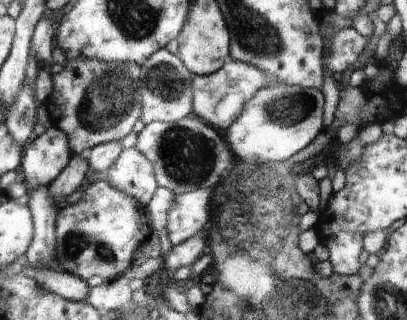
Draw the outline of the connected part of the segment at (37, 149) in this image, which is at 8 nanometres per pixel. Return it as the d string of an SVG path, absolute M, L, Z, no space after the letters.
M52 126L23 149L20 176L30 189L49 187L71 162L71 141L57 126Z

